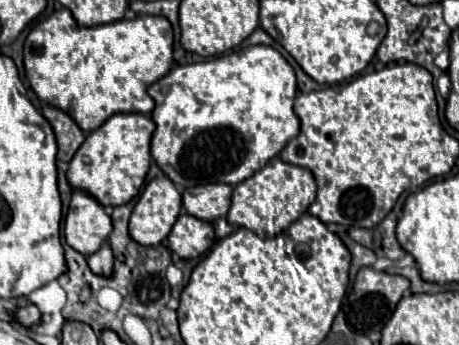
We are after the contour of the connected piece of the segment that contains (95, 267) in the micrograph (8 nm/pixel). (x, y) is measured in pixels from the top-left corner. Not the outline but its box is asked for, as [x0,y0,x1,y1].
[87,242,113,276]

